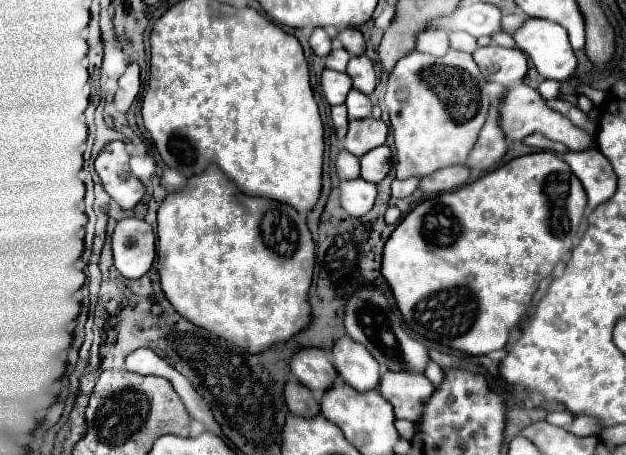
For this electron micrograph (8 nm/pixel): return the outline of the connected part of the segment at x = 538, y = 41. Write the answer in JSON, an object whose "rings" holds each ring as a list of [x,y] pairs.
{"rings":[[[527,18],[513,34],[515,44],[533,60],[537,72],[543,78],[551,78],[551,80],[567,80],[573,76],[575,68],[577,68],[577,58],[573,54],[573,48],[569,44],[567,32],[551,22],[551,20],[543,20],[543,18]]]}

